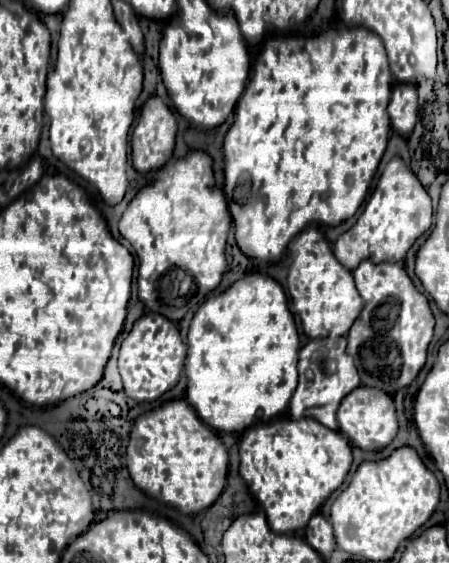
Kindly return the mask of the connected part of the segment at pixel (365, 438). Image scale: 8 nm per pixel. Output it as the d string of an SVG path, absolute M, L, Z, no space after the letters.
M357 386L357 390L351 390L337 410L337 422L339 430L353 440L355 446L363 450L381 450L385 448L397 434L397 418L395 418L395 404L389 394L383 390L373 390L371 386Z

